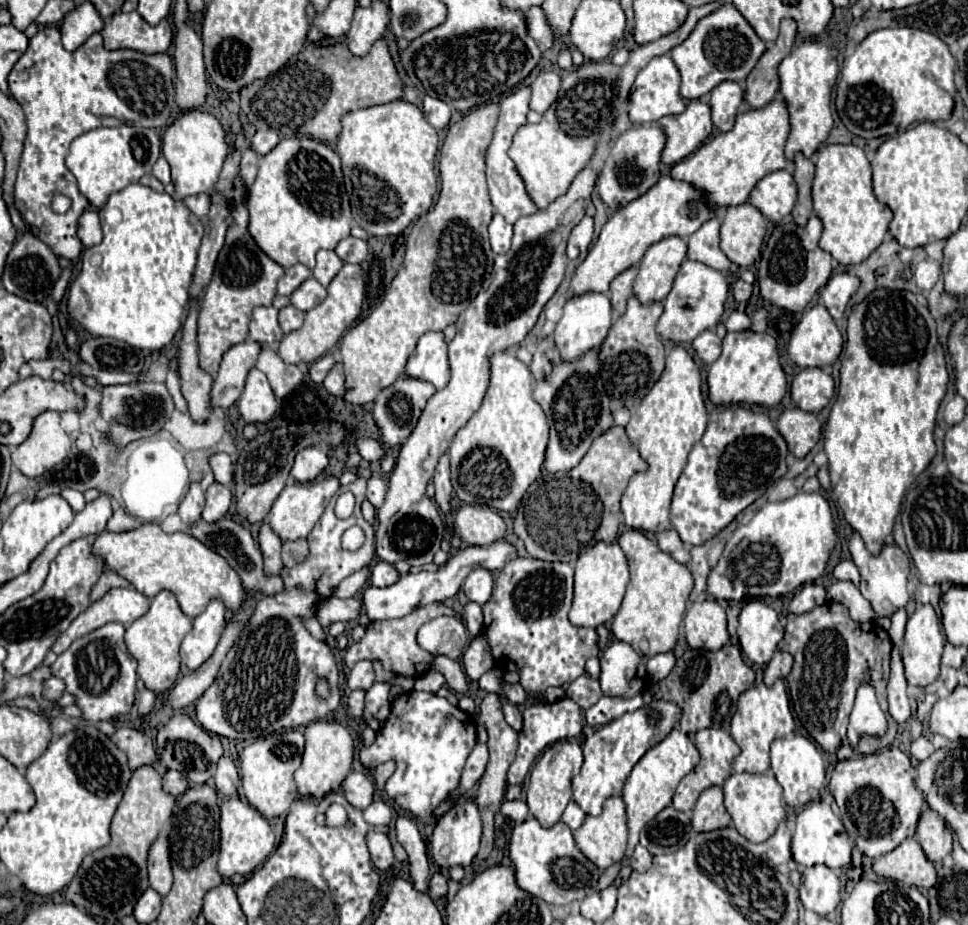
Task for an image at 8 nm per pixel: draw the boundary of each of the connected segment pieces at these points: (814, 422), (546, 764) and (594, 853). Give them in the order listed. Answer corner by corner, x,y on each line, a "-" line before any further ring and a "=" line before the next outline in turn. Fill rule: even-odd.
799,408
785,410
777,420
777,430
785,438
789,454
795,458
805,458
821,436
821,424
817,416
=
561,740
549,746
545,754
539,758
539,762
533,766
529,774
529,786
527,786
527,806
529,812
539,820
543,828
551,828
555,822
561,820
561,814
571,800
571,778
579,774
581,764
583,764
581,746
=
607,798
603,804
603,812
599,816
587,816
583,826
573,834
575,844
583,854
603,872
615,862
621,862
625,858
627,850
627,816
625,816
625,804
621,798

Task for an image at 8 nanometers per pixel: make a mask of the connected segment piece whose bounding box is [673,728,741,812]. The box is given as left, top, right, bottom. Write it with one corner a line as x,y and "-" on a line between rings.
705,728
705,730
699,730
695,734
695,746
701,754
701,760
699,764
693,768
693,772
689,772
677,786
677,792
673,796
673,808
675,810
681,810
681,812
691,812
699,794
711,786
721,786
729,774
731,774
731,764
733,760
739,756
739,746
735,744
735,740
731,738
731,734
723,732
723,730
715,730
715,728

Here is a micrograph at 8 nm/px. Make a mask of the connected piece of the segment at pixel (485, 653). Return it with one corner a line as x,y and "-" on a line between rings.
483,634
475,636
469,648
463,654
463,670
469,680
479,680
487,670
495,666
491,650
487,646
487,638

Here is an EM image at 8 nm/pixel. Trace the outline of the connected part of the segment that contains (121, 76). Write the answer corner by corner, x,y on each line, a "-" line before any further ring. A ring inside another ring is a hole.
47,26
43,32
37,32
29,40
27,52
17,60
7,80
11,96
21,104
27,118
25,150
15,182
15,208
21,212
31,234
35,234
41,242
45,242
57,256
75,262
83,252
83,244
77,238
77,220
89,208
89,200
79,192
75,176
65,166
67,150
77,136
101,126
115,126
115,124
135,124
147,128
167,126
175,108
173,62
167,54
143,54
137,50
105,50
99,32
95,32
75,52
67,52
61,44
59,28
-
57,194
63,194
71,200
71,208
65,214
55,214
51,208
51,200

